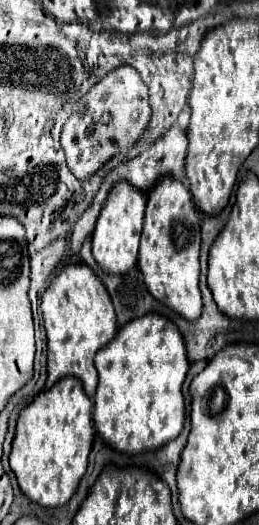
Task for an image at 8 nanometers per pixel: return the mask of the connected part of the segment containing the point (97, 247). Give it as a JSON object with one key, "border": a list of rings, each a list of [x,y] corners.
{"border":[[[116,182],[116,186],[110,190],[100,210],[96,228],[92,232],[92,254],[106,272],[124,274],[136,264],[144,222],[144,208],[146,208],[146,194],[140,194],[140,190],[128,186],[128,182]]]}

